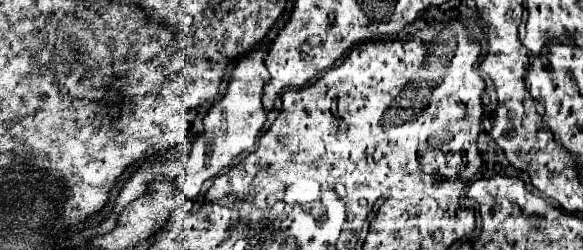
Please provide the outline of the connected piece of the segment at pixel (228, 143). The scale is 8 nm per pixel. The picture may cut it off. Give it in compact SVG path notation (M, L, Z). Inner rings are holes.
M263 43L261 47L257 47L253 53L239 57L235 61L233 67L233 77L227 85L227 93L225 97L211 107L211 111L205 115L203 123L205 123L205 133L201 137L197 137L197 141L193 143L191 155L185 163L185 175L179 181L179 191L187 197L187 199L195 199L205 183L205 179L215 177L223 167L227 167L231 163L231 159L243 151L253 149L263 123L267 119L267 111L263 109L261 103L261 93L263 87L269 83L269 71L265 65L265 55L269 55L271 43ZM209 145L213 147L213 153L209 159L205 159L205 151L209 149Z

